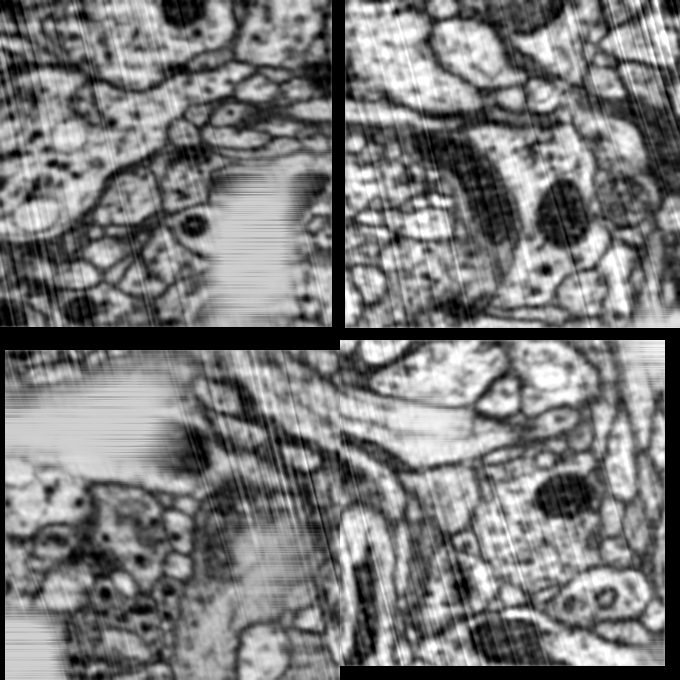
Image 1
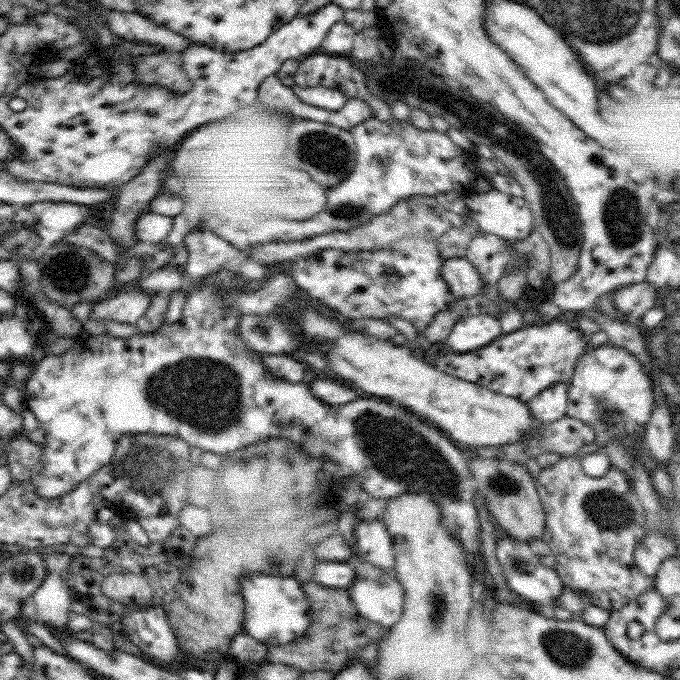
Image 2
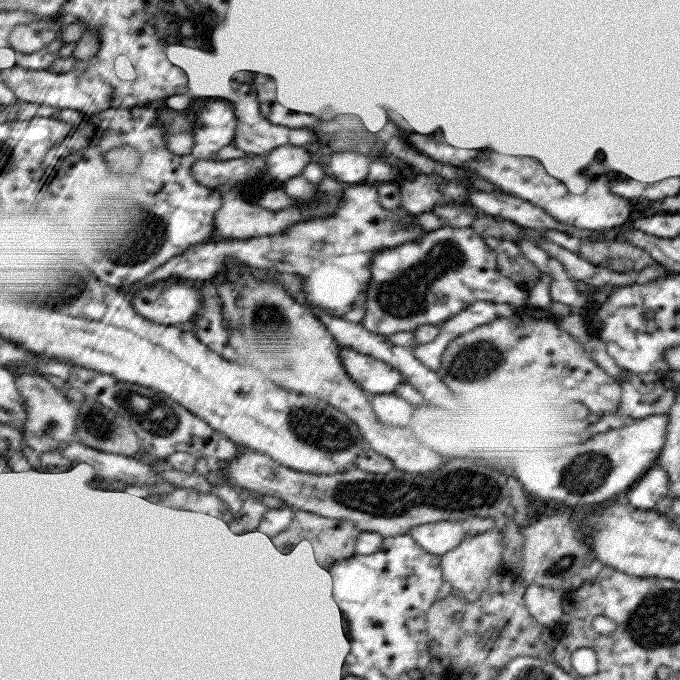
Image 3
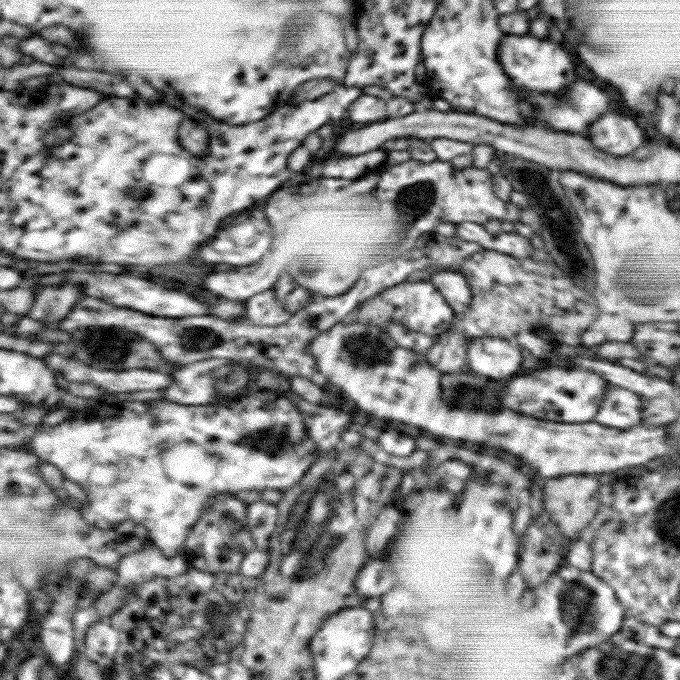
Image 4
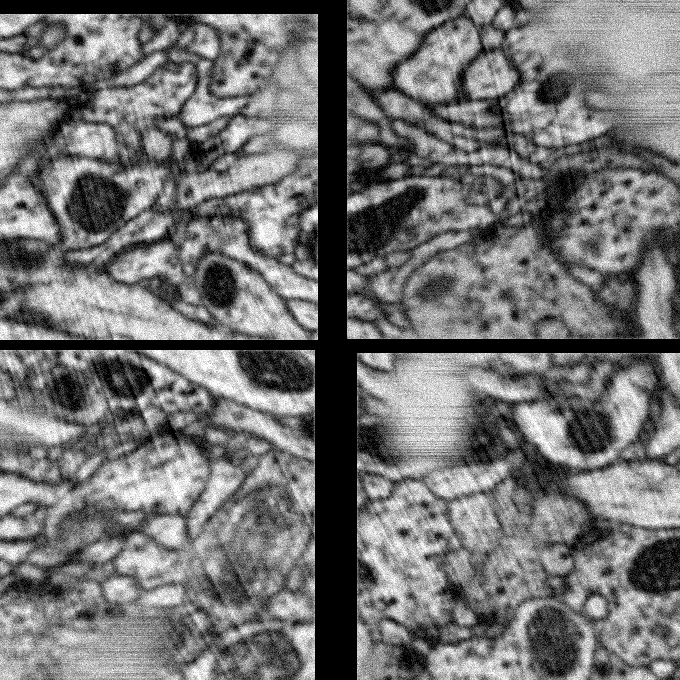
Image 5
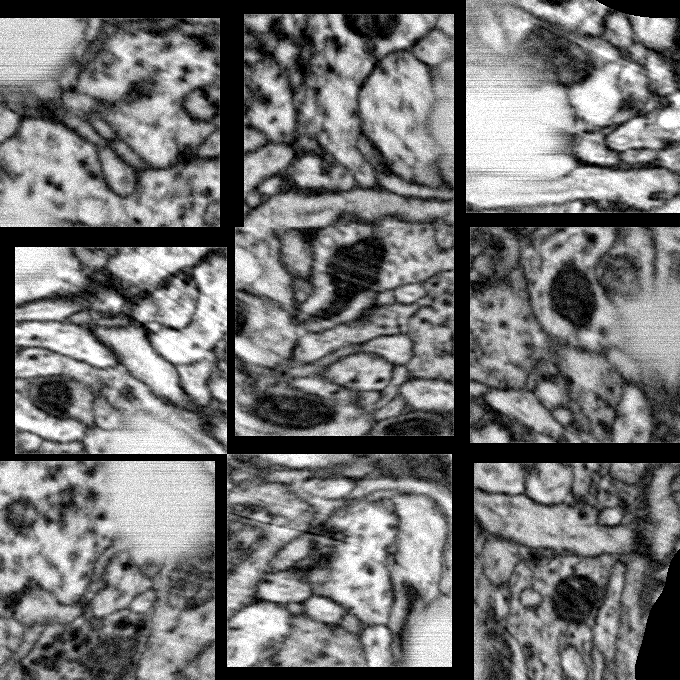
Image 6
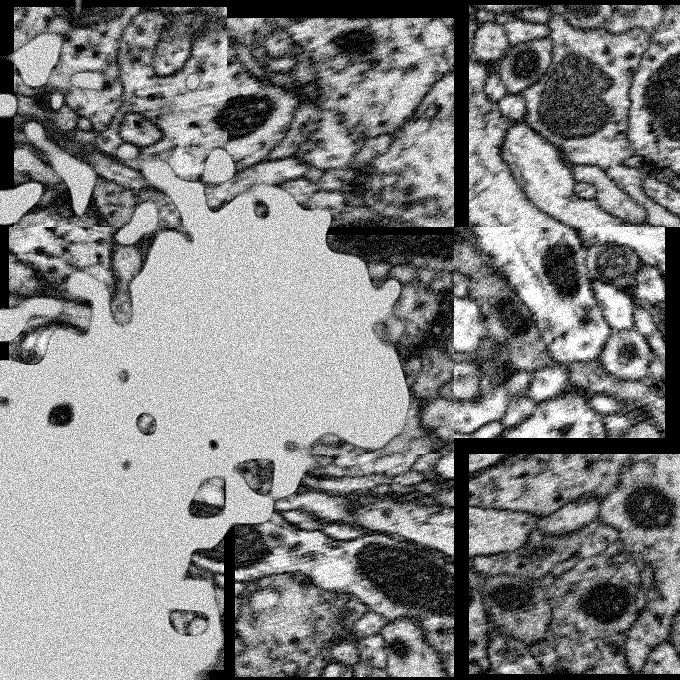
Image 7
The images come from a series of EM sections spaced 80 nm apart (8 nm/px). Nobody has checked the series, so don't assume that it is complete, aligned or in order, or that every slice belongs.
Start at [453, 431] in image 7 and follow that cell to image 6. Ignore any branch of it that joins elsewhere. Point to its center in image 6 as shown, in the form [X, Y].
[398, 348]

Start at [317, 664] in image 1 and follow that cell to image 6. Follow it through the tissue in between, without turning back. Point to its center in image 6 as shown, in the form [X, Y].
[324, 659]

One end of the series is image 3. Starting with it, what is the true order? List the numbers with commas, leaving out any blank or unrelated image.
3, 5, 6, 4, 1, 2, 7

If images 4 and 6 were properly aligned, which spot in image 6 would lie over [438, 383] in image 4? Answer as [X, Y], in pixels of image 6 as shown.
[381, 428]

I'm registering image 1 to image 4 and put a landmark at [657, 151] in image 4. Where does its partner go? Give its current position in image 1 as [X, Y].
[576, 99]

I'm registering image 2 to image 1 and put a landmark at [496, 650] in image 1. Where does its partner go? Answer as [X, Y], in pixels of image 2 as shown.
[565, 661]

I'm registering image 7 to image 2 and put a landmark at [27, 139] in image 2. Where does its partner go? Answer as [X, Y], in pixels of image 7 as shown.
[14, 250]

